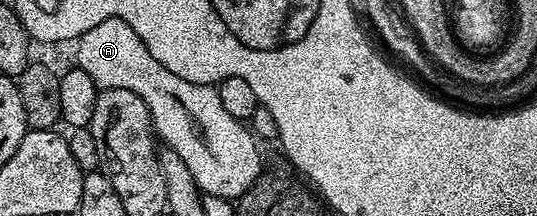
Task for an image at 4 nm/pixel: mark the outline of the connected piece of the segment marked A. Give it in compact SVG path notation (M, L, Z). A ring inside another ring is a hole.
M111 17L86 31L80 46L80 61L86 75L94 79L97 90L134 91L134 95L146 103L159 140L167 148L178 151L182 163L190 167L190 175L194 175L201 194L239 199L260 178L261 146L252 136L251 128L222 107L216 86L190 83L190 79L181 79L174 71L166 71L166 67L150 55L134 27L121 17Z

